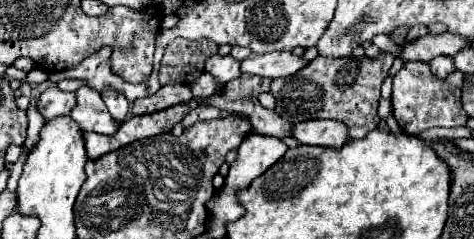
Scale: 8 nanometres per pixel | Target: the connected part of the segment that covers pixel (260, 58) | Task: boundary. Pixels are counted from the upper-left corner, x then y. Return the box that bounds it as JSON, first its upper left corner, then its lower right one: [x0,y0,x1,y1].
[241,53,307,79]

